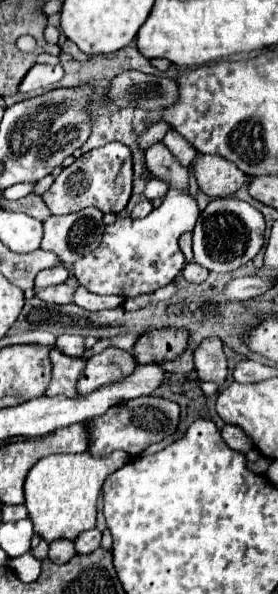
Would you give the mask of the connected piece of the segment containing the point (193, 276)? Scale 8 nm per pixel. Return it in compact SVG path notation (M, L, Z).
M186 262L184 268L182 268L182 278L188 280L188 282L198 284L198 282L204 282L206 276L208 276L208 270L202 268L202 266L196 264L196 262Z

